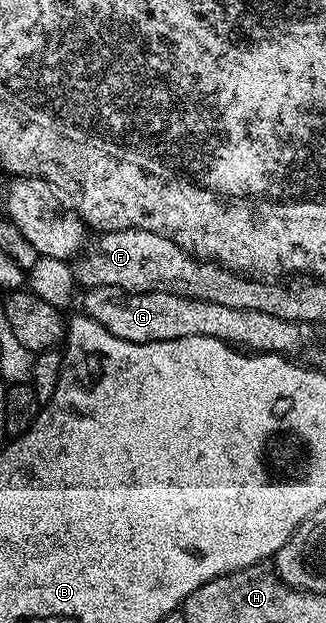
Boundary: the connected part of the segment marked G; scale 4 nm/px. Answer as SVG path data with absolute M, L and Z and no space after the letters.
M96 286L87 288L85 316L91 317L100 327L104 327L112 335L124 339L128 343L160 343L161 341L175 341L176 339L188 339L189 337L211 337L220 339L228 345L245 347L250 351L293 354L303 347L306 337L299 322L285 321L276 315L265 314L264 311L234 310L232 307L212 303L204 299L188 298L184 295L165 293L152 290L150 293L130 293L118 286Z

